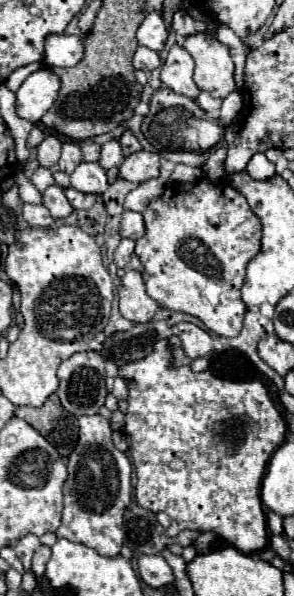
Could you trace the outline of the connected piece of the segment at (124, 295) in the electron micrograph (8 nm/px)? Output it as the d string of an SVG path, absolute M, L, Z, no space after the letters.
M127 270L121 278L119 288L119 310L123 318L131 322L149 322L157 308L159 304L145 292L145 282L141 274L135 270Z

